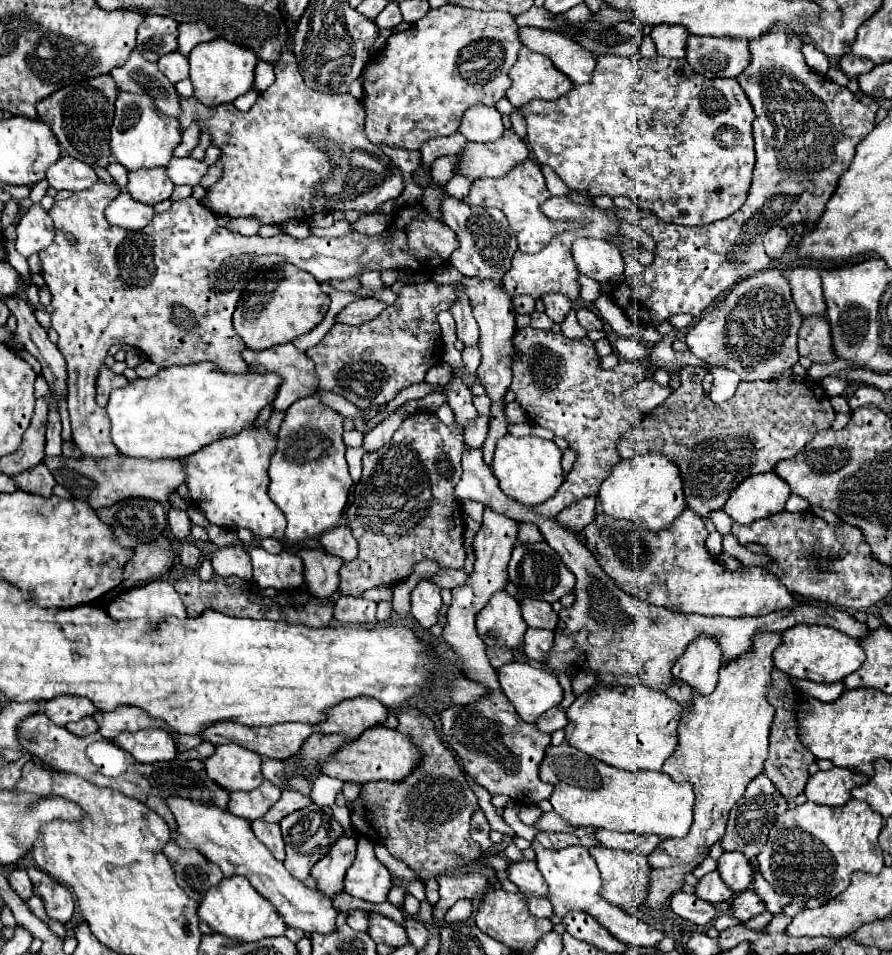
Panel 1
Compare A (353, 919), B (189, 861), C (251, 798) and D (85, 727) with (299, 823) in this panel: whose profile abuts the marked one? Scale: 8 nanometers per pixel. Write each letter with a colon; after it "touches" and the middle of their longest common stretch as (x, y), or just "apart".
A: apart
B: apart
C: apart
D: apart

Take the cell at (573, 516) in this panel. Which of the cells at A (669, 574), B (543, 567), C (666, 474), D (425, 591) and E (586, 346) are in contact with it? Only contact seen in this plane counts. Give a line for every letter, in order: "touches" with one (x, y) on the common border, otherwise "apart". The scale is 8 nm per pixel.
A: touches (590, 522)
B: apart
C: touches (597, 502)
D: apart
E: touches (572, 504)

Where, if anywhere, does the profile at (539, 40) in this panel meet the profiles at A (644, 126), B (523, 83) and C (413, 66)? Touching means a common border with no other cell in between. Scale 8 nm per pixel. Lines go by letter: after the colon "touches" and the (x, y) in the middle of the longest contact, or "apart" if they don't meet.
A: touches (592, 74)
B: touches (552, 62)
C: touches (517, 37)

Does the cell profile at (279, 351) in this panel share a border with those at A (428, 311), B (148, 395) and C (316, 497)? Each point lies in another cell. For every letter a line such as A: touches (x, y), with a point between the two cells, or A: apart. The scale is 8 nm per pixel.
A: touches (314, 368)
B: touches (274, 373)
C: touches (298, 400)

